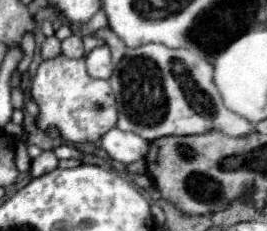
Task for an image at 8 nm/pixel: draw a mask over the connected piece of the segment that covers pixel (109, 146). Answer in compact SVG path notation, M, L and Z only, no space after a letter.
M109 129L101 139L99 145L107 151L107 155L119 163L135 163L139 159L145 159L145 151L149 149L149 143L141 139L139 135L125 133L119 129Z

